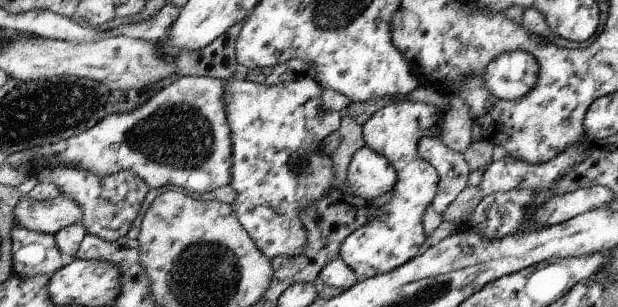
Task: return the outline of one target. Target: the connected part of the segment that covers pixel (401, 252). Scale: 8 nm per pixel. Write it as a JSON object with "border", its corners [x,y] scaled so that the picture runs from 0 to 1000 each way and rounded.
{"border":[[[663,329],[617,352],[584,410],[591,472],[626,511],[642,554],[642,603],[629,661],[612,678],[613,700],[571,752],[550,805],[550,837],[573,879],[579,909],[633,886],[683,821],[691,769],[683,743],[683,697],[707,635],[712,577],[707,550],[681,508],[680,459],[696,443],[715,453],[718,378],[701,342]]]}

